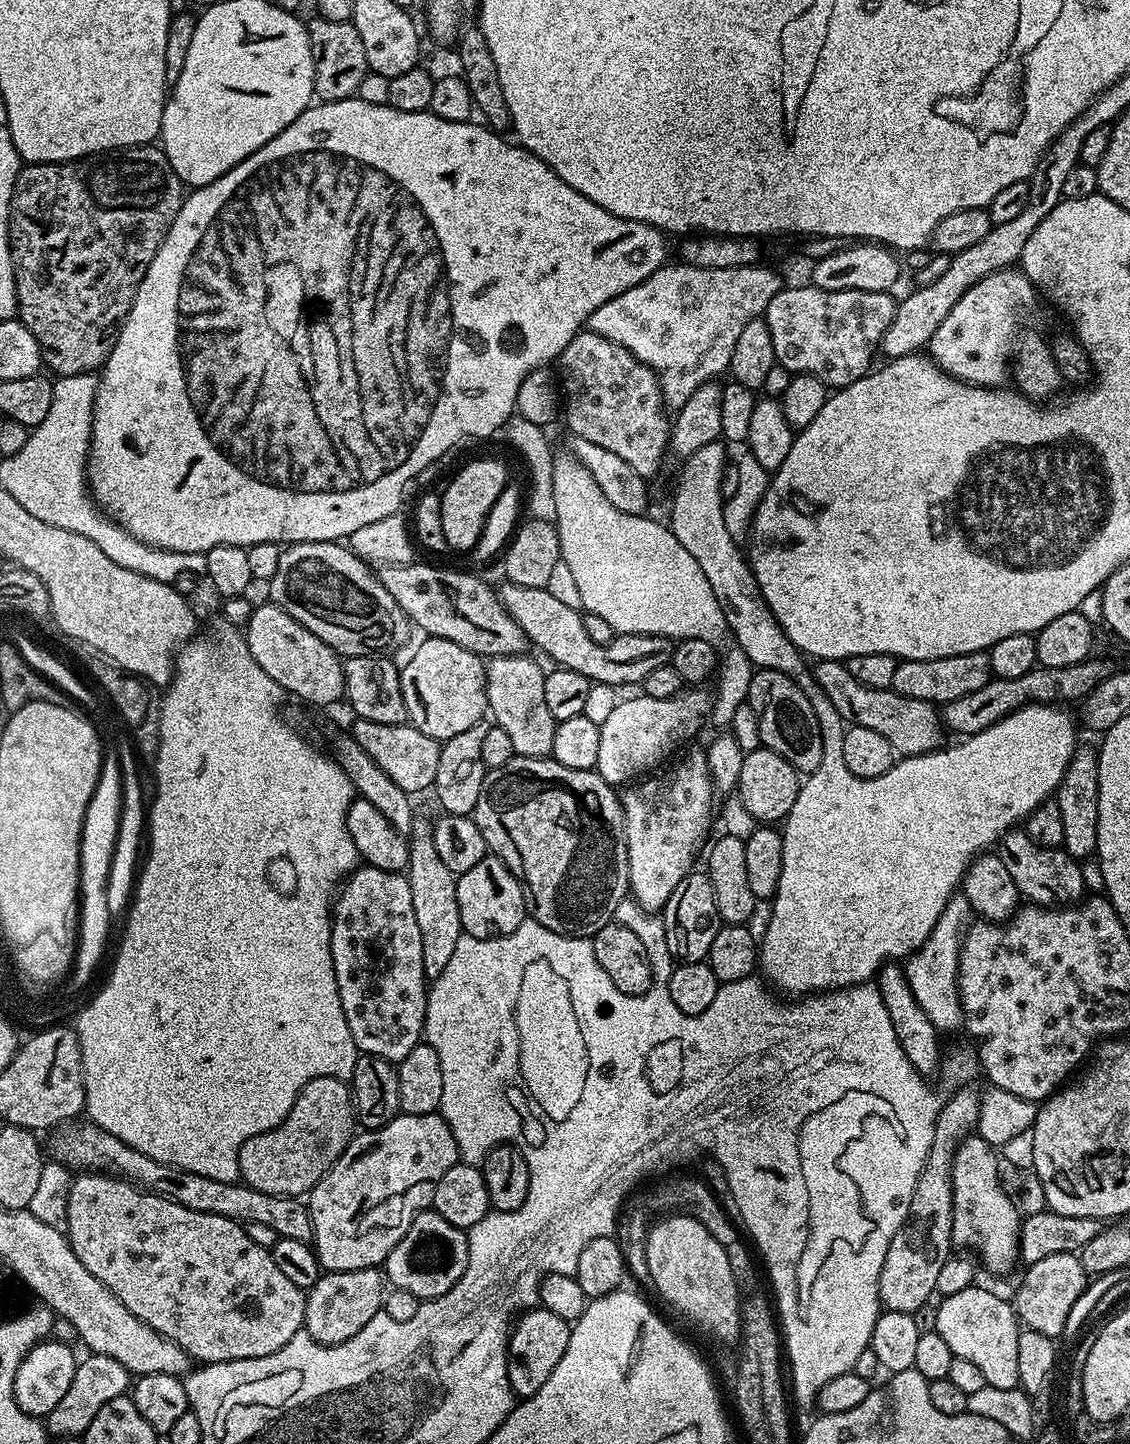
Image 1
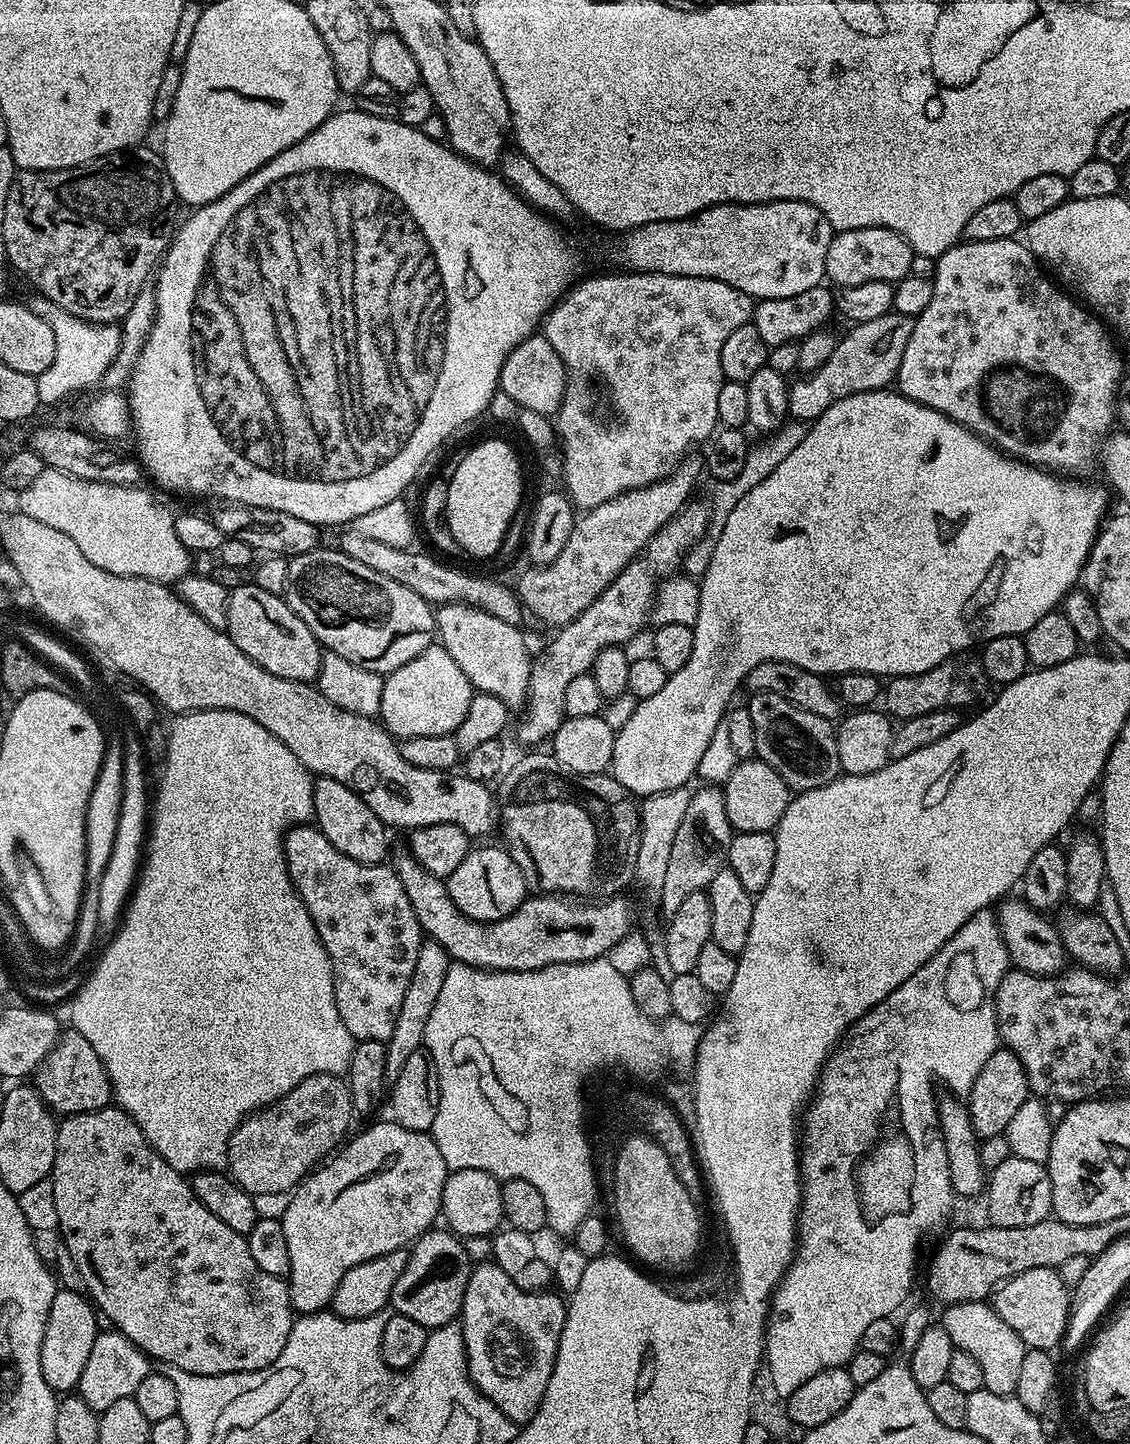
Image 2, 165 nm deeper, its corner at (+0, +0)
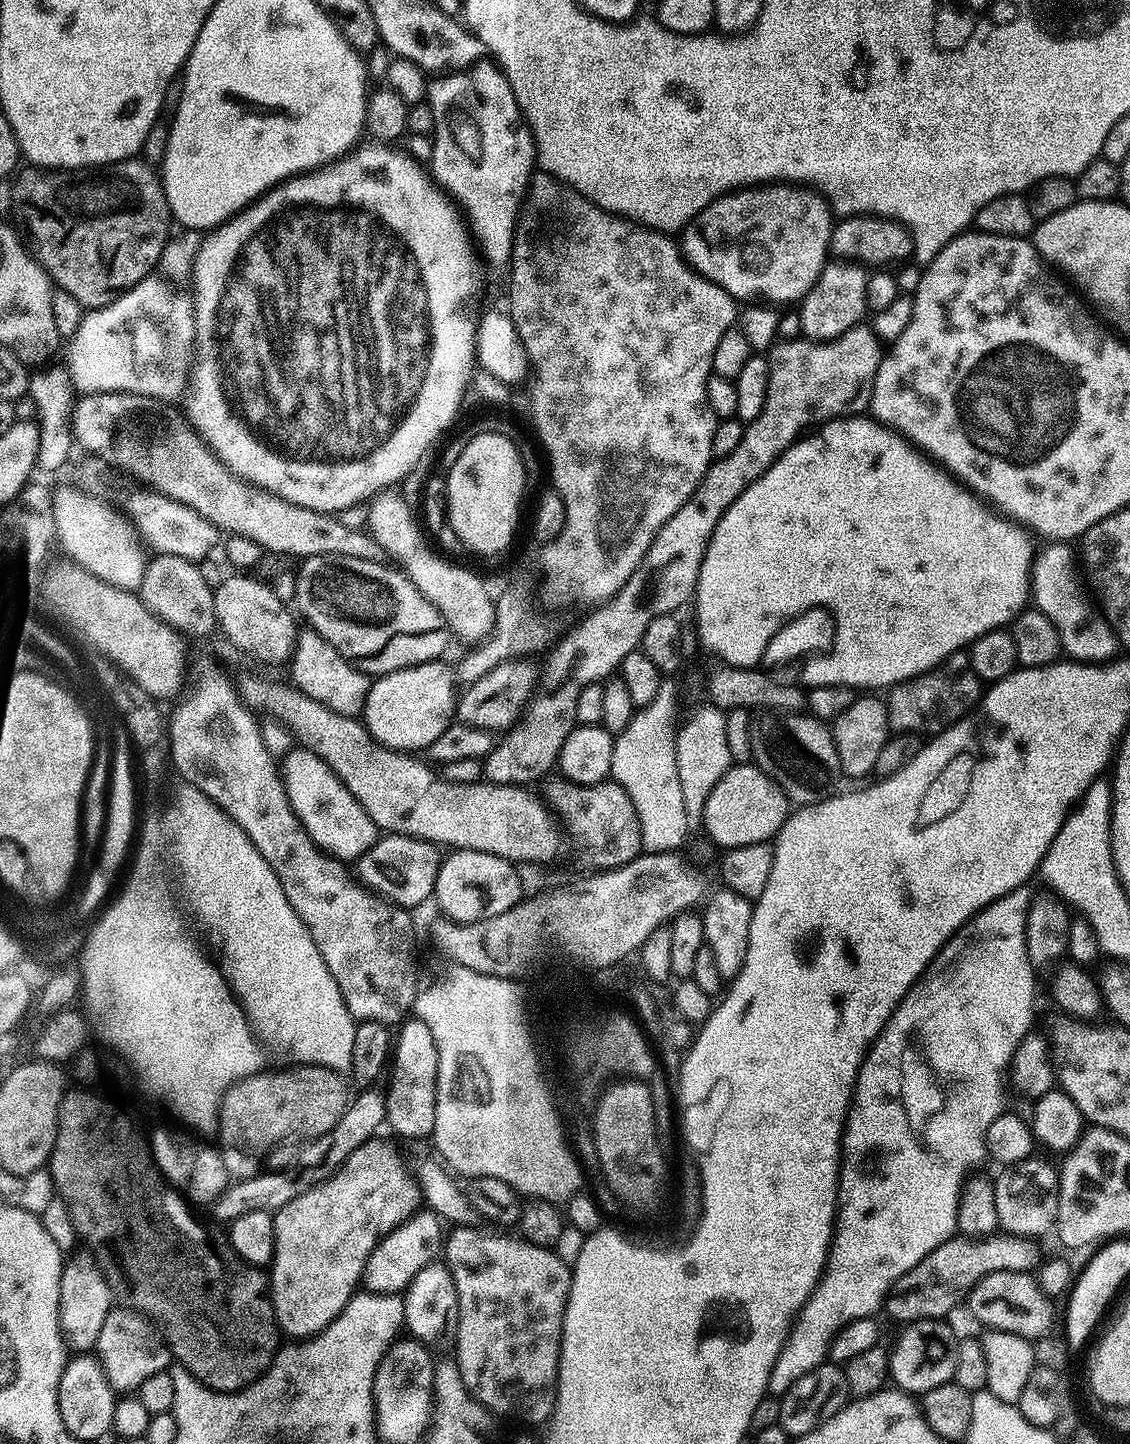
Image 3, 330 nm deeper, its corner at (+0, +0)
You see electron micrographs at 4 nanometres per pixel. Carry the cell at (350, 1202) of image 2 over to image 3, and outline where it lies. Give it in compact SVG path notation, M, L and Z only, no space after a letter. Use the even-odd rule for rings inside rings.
M373 1138L366 1141L362 1146L358 1146L358 1150L354 1150L354 1154L350 1154L350 1158L346 1158L346 1162L336 1173L328 1180L323 1180L318 1186L314 1186L310 1190L306 1190L306 1194L298 1194L298 1198L294 1198L291 1202L286 1202L286 1206L282 1206L273 1215L274 1222L274 1254L270 1265L270 1295L272 1298L272 1308L276 1311L276 1322L281 1333L284 1332L288 1338L311 1338L324 1331L324 1328L330 1326L330 1322L334 1322L334 1318L340 1316L340 1311L344 1309L350 1302L350 1298L355 1296L361 1287L364 1279L364 1267L368 1261L368 1256L376 1249L377 1244L386 1234L390 1234L390 1230L397 1228L403 1220L407 1220L413 1212L421 1207L422 1201L420 1191L417 1188L413 1175L404 1169L403 1160L396 1154L395 1150L381 1138Z

